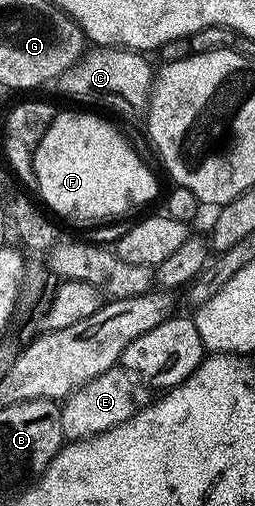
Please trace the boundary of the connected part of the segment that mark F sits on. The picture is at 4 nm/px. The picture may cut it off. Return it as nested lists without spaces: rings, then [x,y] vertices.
[[[90,110],[63,111],[55,116],[53,125],[41,137],[33,157],[35,170],[34,186],[39,187],[42,206],[52,216],[76,219],[79,223],[91,223],[94,219],[111,219],[123,215],[130,207],[143,207],[159,191],[159,183],[147,163],[135,152],[135,147],[110,123],[99,115],[90,115]]]

